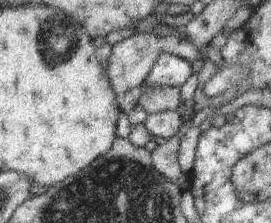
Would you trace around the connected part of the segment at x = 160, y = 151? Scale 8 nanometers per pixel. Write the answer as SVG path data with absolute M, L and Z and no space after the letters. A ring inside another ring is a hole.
M187 121L183 125L185 129L181 129L177 135L179 137L170 137L164 141L160 141L158 146L154 149L152 153L152 164L153 167L170 182L187 183L189 175L183 172L177 161L177 151L179 151L179 143L185 131L191 127L191 123Z

